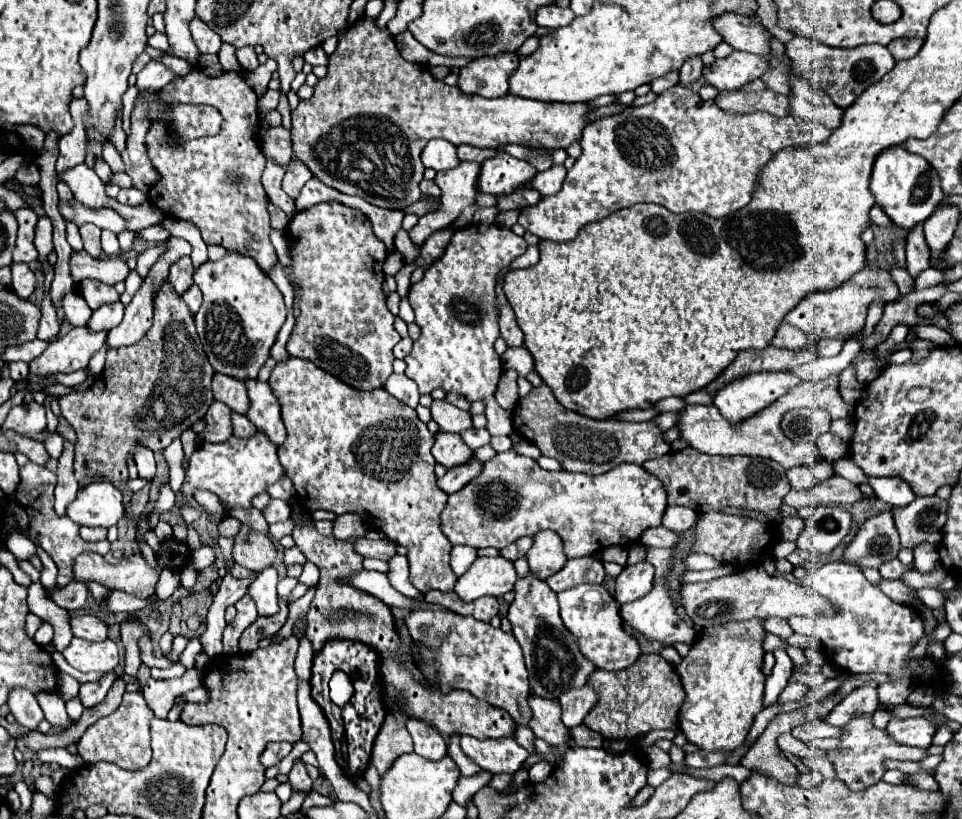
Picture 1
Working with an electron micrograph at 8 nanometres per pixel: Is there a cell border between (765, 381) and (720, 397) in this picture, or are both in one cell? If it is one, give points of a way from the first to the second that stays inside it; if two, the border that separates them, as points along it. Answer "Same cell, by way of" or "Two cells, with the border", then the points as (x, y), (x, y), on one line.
Same cell, by way of (742, 391)

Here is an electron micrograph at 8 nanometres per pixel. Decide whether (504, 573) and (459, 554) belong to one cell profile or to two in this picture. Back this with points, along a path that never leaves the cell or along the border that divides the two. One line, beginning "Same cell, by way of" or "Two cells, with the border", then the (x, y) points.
Two cells, with the border (458, 579), (461, 576), (463, 576), (463, 574), (465, 574), (467, 570), (469, 570), (471, 564), (473, 564), (473, 562), (478, 557)

